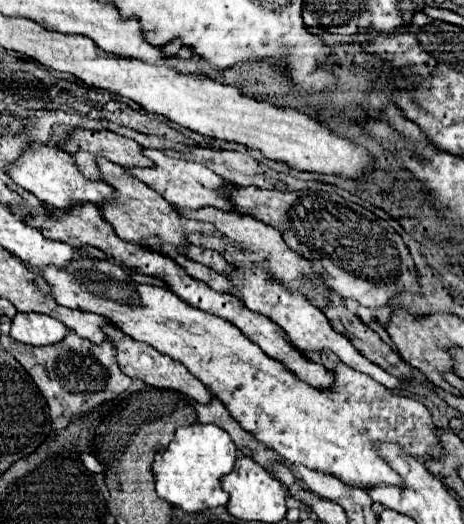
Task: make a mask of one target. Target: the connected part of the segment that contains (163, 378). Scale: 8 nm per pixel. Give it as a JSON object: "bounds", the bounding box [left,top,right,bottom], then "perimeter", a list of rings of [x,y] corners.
{"bounds":[105,324,211,404],"perimeter":[[[107,324],[105,328],[105,334],[109,336],[109,340],[115,344],[117,348],[117,362],[119,362],[119,368],[131,376],[131,378],[139,378],[143,380],[145,384],[149,386],[155,386],[155,388],[165,388],[165,390],[175,390],[175,392],[181,392],[185,396],[189,396],[191,400],[197,400],[201,404],[209,404],[211,402],[211,392],[201,384],[199,378],[195,378],[181,362],[177,360],[171,360],[169,356],[157,352],[153,346],[149,344],[143,344],[143,342],[137,342],[137,340],[131,340],[131,336],[127,336],[125,332],[121,332],[119,328],[115,328],[113,324]]]}

